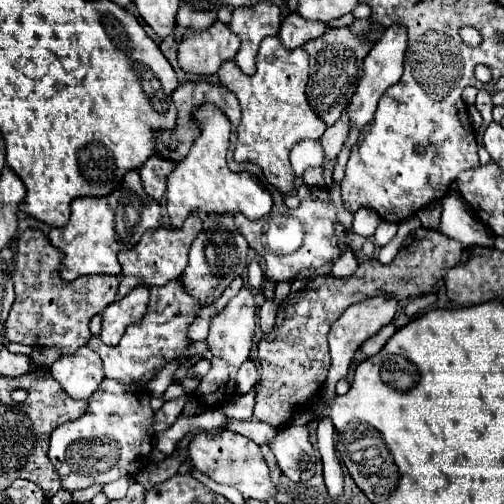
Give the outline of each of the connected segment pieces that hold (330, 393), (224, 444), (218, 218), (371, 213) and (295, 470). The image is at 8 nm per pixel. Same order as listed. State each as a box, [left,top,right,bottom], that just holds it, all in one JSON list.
[[321,296,397,402],[189,428,275,502],[181,214,249,306],[353,208,379,236],[271,426,317,482]]

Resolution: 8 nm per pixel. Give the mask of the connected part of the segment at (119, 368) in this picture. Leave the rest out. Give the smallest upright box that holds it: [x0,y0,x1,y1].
[87,278,203,386]

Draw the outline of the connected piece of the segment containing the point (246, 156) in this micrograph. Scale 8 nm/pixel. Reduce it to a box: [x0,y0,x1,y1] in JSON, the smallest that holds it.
[219,38,325,194]

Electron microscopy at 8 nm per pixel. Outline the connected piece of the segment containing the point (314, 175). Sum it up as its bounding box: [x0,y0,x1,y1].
[302,167,325,186]

